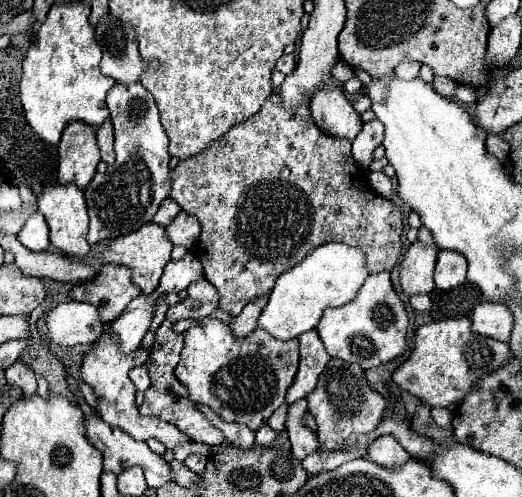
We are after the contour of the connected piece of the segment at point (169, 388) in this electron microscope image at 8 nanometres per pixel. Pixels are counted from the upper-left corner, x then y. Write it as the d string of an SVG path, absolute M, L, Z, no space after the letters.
M163 321L161 327L157 329L157 339L155 339L155 345L151 347L151 355L147 361L151 387L145 391L145 401L139 407L139 413L141 415L155 415L155 417L175 425L195 443L205 443L211 447L221 445L225 441L223 433L217 427L213 427L213 423L203 413L199 413L193 403L189 403L189 399L185 395L185 387L181 387L181 383L177 383L177 379L173 375L173 369L179 363L181 349L183 349L183 335L175 335L173 325L169 321Z

